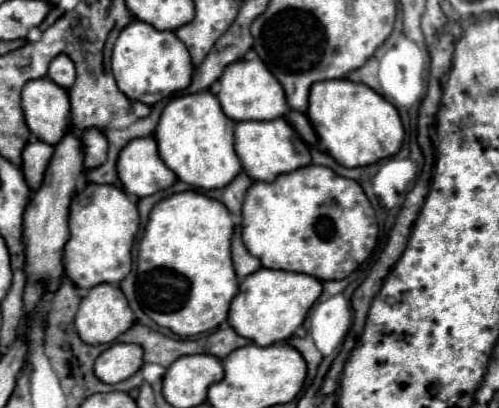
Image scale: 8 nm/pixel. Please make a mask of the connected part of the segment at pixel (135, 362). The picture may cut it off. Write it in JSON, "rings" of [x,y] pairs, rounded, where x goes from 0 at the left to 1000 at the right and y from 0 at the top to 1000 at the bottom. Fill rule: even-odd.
{"rings":[[[230,841],[194,875],[190,919],[206,939],[238,939],[287,895],[287,855],[267,841]]]}

